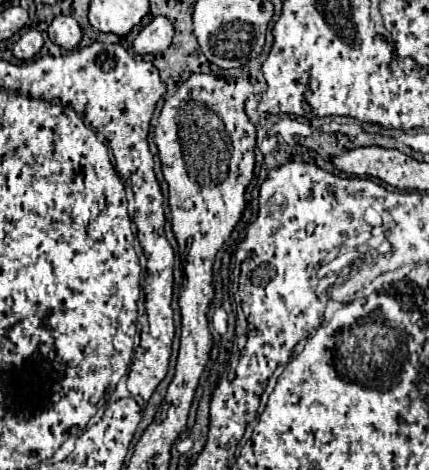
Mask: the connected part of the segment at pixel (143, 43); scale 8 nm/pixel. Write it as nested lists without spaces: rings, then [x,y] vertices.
[[[155,17],[147,27],[141,29],[137,39],[133,41],[133,51],[137,55],[147,53],[163,53],[173,41],[175,29],[165,17]]]

